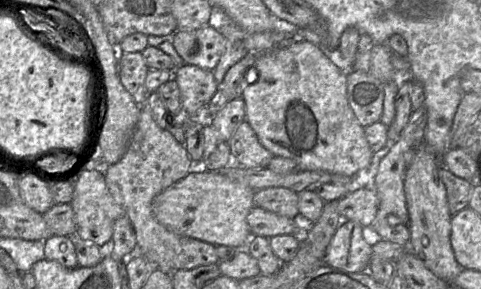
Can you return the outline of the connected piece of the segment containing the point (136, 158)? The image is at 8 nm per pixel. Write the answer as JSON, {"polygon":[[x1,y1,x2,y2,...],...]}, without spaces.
{"polygon":[[146,106,140,107,138,122,123,157,118,162,103,167,106,183,124,208,135,231,136,253,141,254,153,268,165,273,218,264,220,261,215,245,168,230,156,220,152,211,154,198,194,169,195,163,185,145,179,143,168,130,160,128]]}

